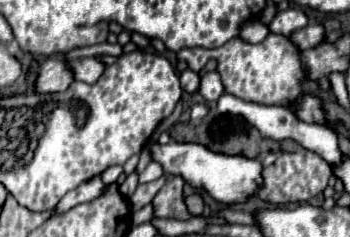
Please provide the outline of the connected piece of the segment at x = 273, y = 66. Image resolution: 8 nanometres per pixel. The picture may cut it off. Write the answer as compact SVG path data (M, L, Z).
M268 34L264 42L260 44L248 44L242 38L230 40L230 44L224 44L222 48L184 48L178 52L178 60L184 62L190 70L202 72L208 60L216 60L218 74L224 82L224 88L228 94L234 94L242 100L258 102L258 104L280 104L286 106L290 100L300 102L300 110L296 112L298 118L306 122L324 122L322 102L314 96L302 96L300 82L304 80L304 72L300 68L298 60L298 46L294 46L286 36L282 34Z

